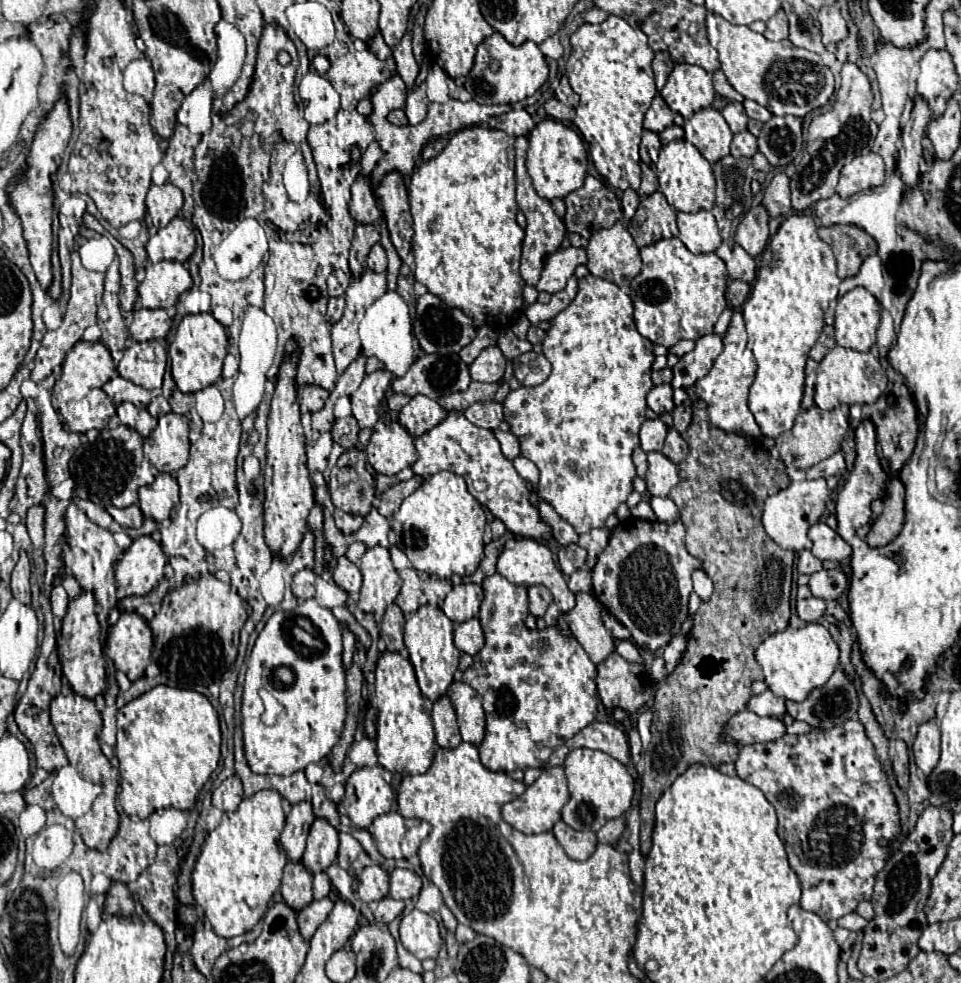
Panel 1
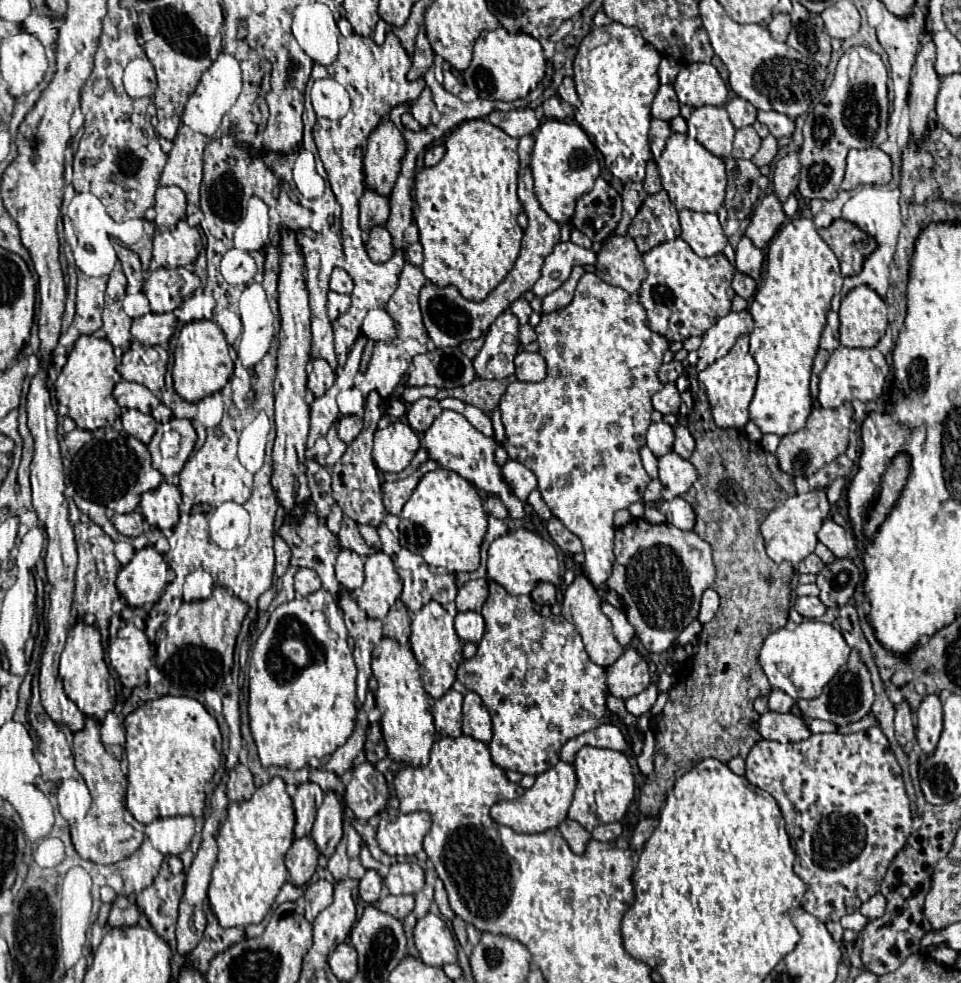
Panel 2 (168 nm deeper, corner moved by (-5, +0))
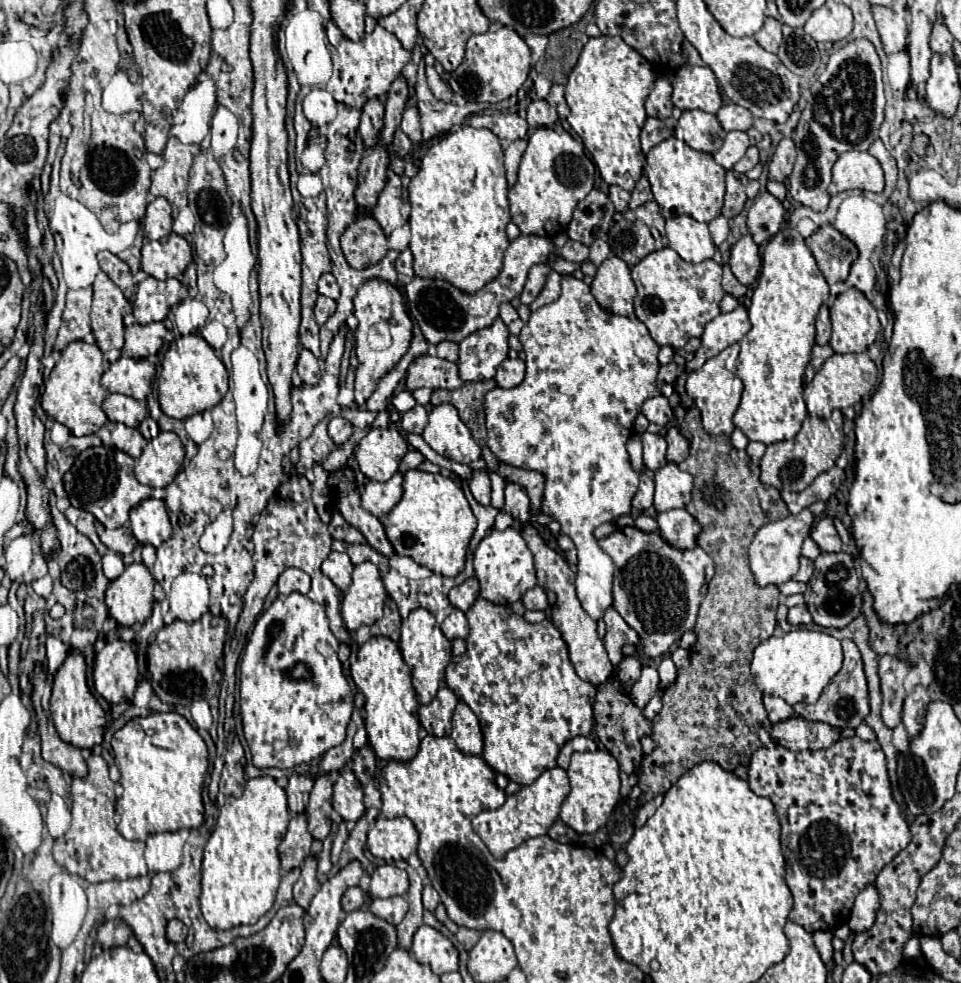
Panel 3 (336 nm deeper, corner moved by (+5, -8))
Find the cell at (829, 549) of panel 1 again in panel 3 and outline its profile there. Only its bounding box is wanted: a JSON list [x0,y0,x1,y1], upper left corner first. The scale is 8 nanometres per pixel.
[811,517,843,553]

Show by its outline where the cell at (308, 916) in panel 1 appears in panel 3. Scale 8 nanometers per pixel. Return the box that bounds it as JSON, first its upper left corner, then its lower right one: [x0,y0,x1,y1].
[293,855,321,911]

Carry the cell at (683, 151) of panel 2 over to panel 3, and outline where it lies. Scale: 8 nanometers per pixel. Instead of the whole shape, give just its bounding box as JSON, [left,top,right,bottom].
[645,137,725,223]

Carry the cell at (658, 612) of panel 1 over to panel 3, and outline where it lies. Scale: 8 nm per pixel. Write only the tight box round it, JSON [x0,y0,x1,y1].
[599,527,715,659]

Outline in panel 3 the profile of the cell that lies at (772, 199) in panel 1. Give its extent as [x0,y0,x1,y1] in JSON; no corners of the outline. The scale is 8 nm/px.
[767,137,795,183]

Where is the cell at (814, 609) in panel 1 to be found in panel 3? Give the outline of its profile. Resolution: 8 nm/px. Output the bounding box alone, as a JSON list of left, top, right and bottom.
[787,605,811,625]

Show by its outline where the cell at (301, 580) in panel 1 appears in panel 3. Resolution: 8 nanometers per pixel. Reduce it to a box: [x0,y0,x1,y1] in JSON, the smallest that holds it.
[277,567,311,595]

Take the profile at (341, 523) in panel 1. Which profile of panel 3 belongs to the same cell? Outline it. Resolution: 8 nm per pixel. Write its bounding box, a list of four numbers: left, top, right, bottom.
[331,541,381,565]

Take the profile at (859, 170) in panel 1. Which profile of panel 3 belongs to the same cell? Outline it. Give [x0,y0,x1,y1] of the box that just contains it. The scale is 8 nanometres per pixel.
[829,151,883,195]

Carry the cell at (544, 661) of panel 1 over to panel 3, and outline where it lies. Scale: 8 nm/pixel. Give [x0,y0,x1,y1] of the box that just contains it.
[445,599,595,785]

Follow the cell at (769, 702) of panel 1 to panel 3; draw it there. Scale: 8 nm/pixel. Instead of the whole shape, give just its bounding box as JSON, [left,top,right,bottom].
[763,695,793,723]

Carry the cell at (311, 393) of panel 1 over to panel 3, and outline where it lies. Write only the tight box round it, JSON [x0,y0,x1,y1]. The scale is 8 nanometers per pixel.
[297,349,321,385]

